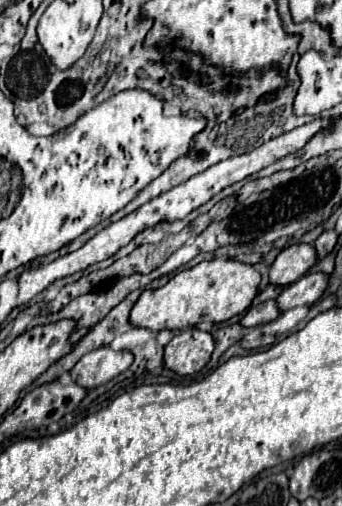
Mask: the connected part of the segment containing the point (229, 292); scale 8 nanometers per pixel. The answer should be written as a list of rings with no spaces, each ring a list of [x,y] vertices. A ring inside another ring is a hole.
[[[209,260],[201,262],[189,270],[173,276],[165,286],[157,290],[143,290],[135,302],[129,322],[131,326],[147,330],[181,330],[185,326],[195,326],[197,322],[225,322],[231,316],[245,312],[261,282],[261,274],[251,266],[237,260]]]

